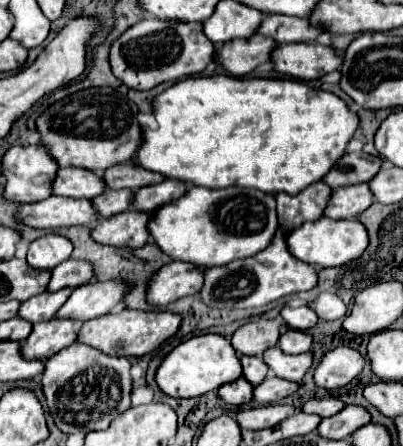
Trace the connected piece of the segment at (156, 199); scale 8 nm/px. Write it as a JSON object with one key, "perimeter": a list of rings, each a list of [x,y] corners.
{"perimeter":[[[164,180],[154,186],[144,186],[142,190],[134,192],[132,208],[138,212],[154,214],[154,210],[164,206],[166,202],[172,202],[174,198],[180,198],[184,192],[186,192],[186,184],[170,182],[170,180]]]}

